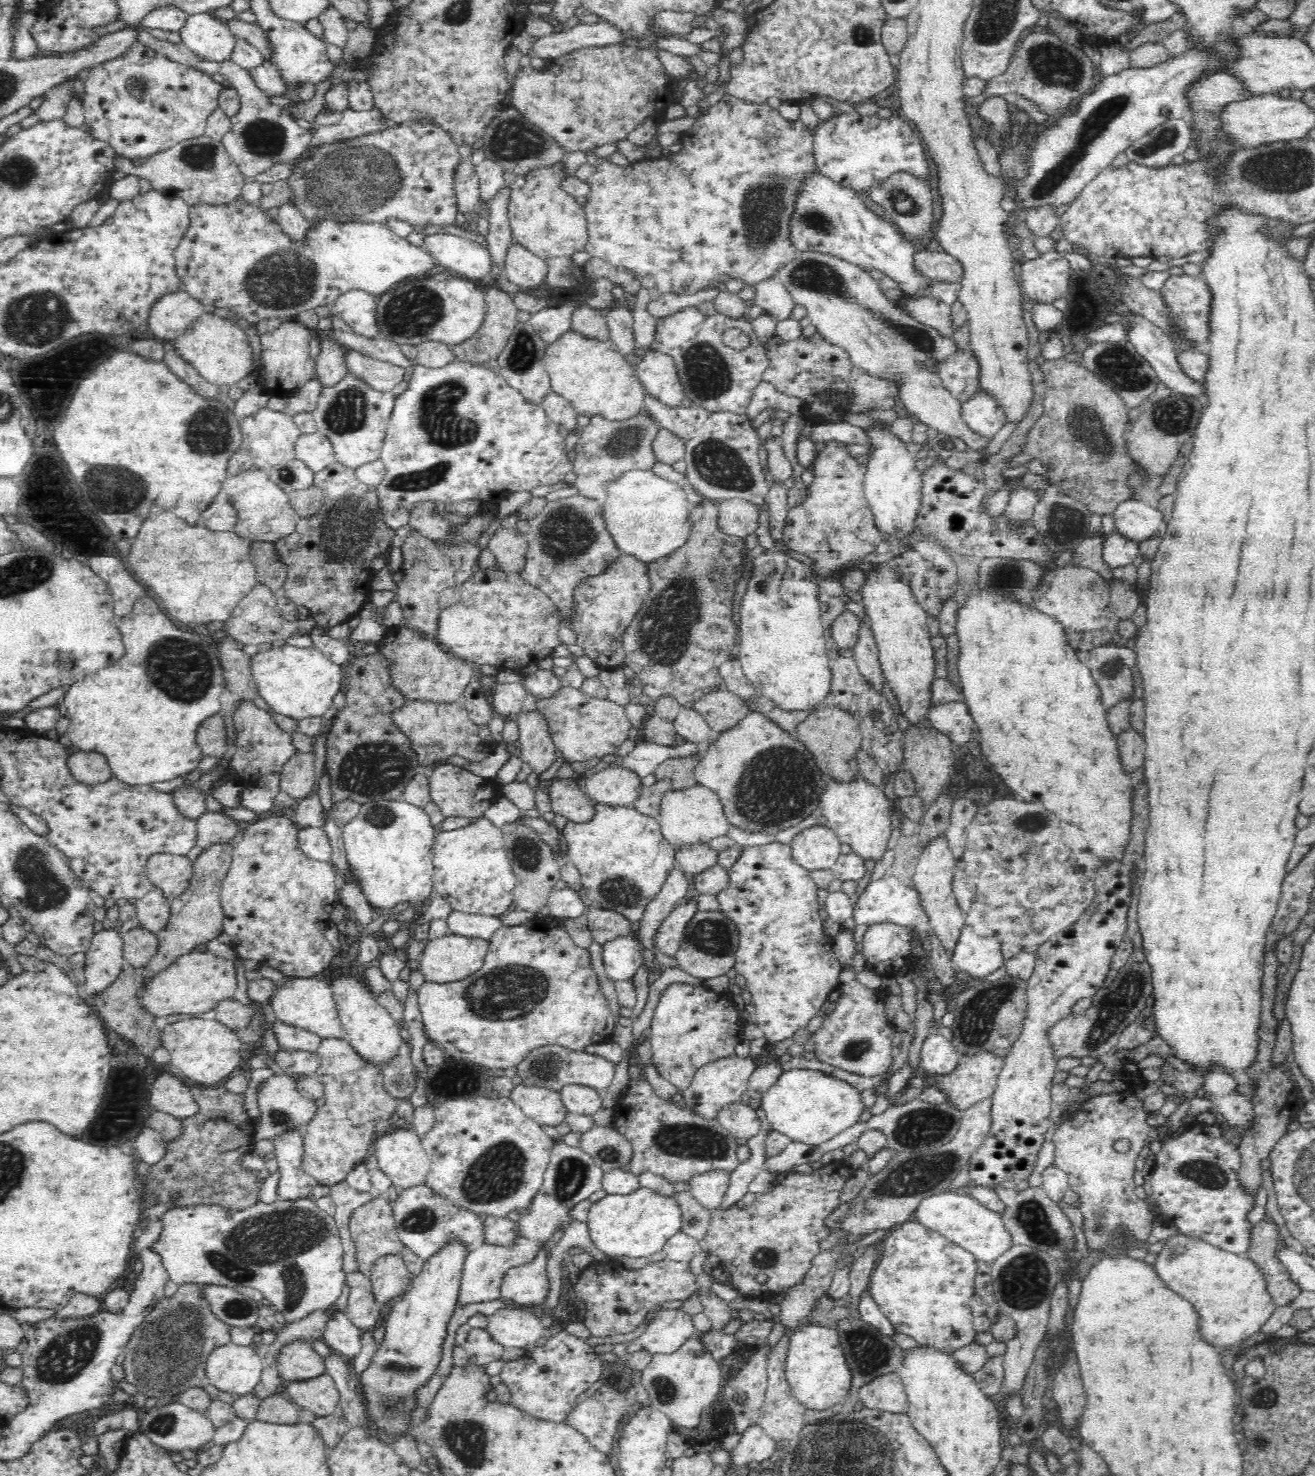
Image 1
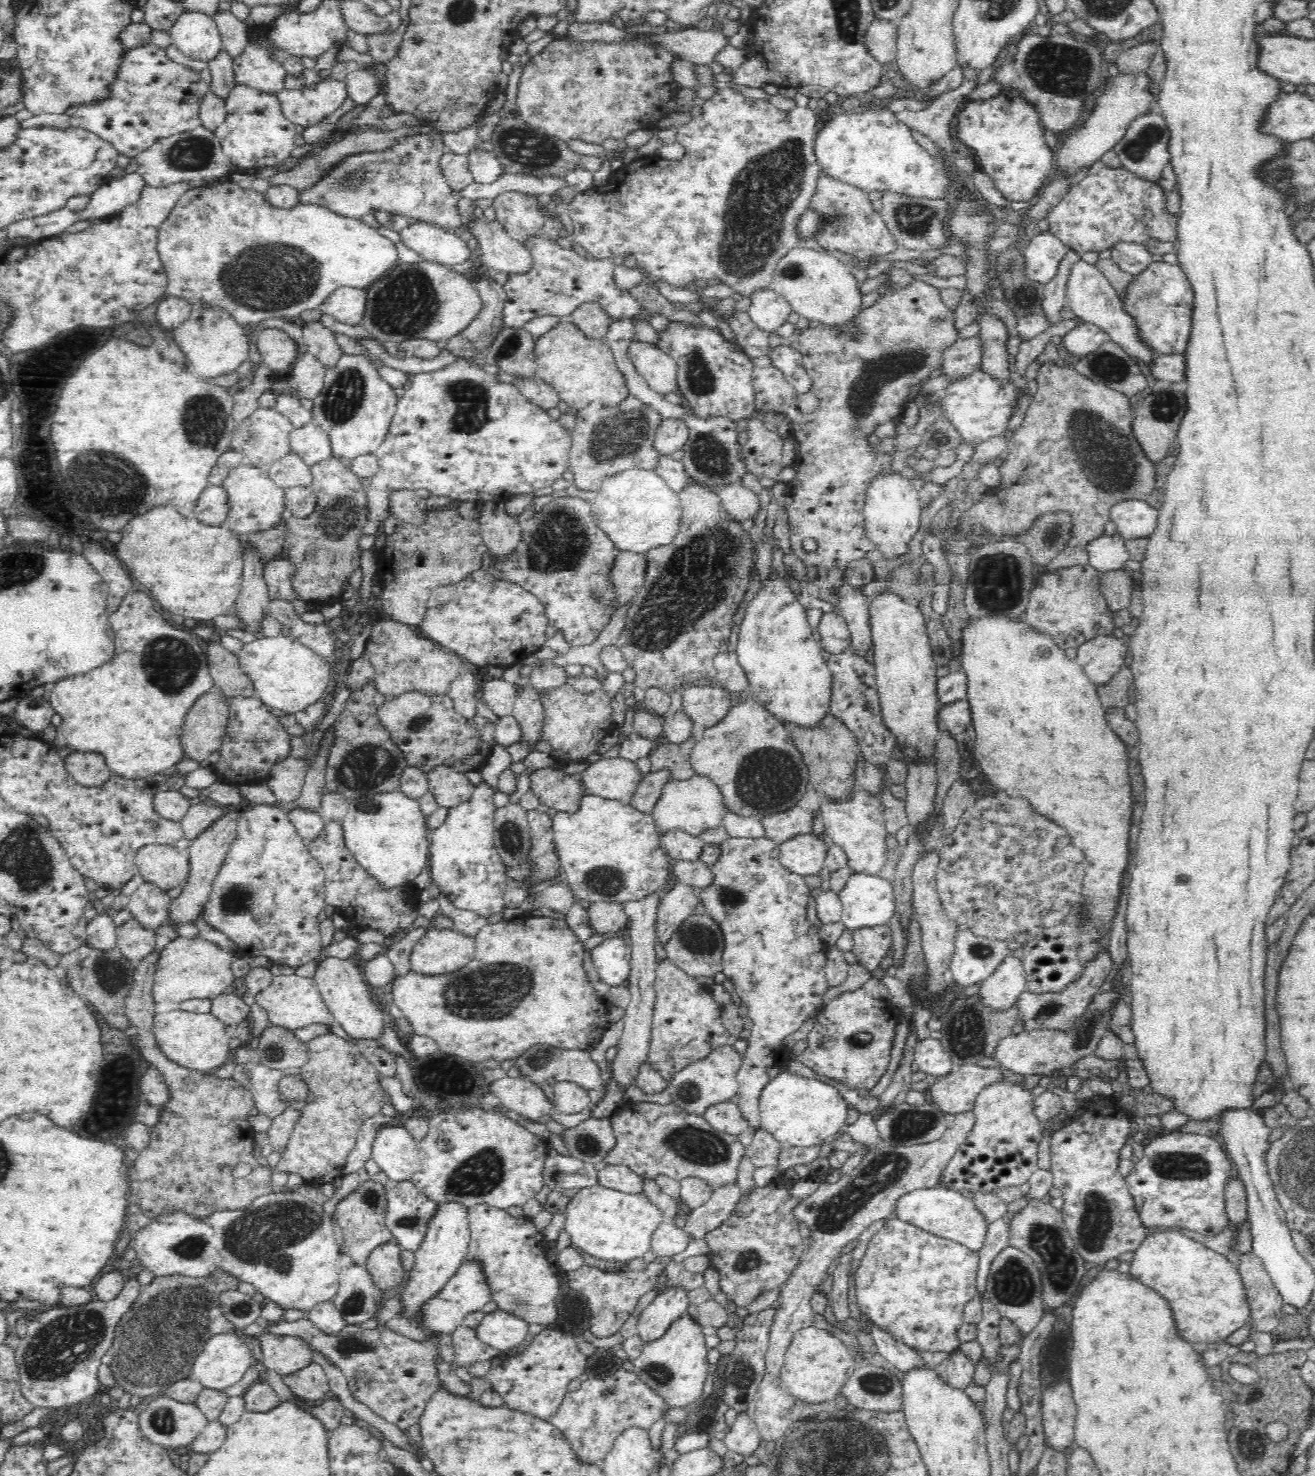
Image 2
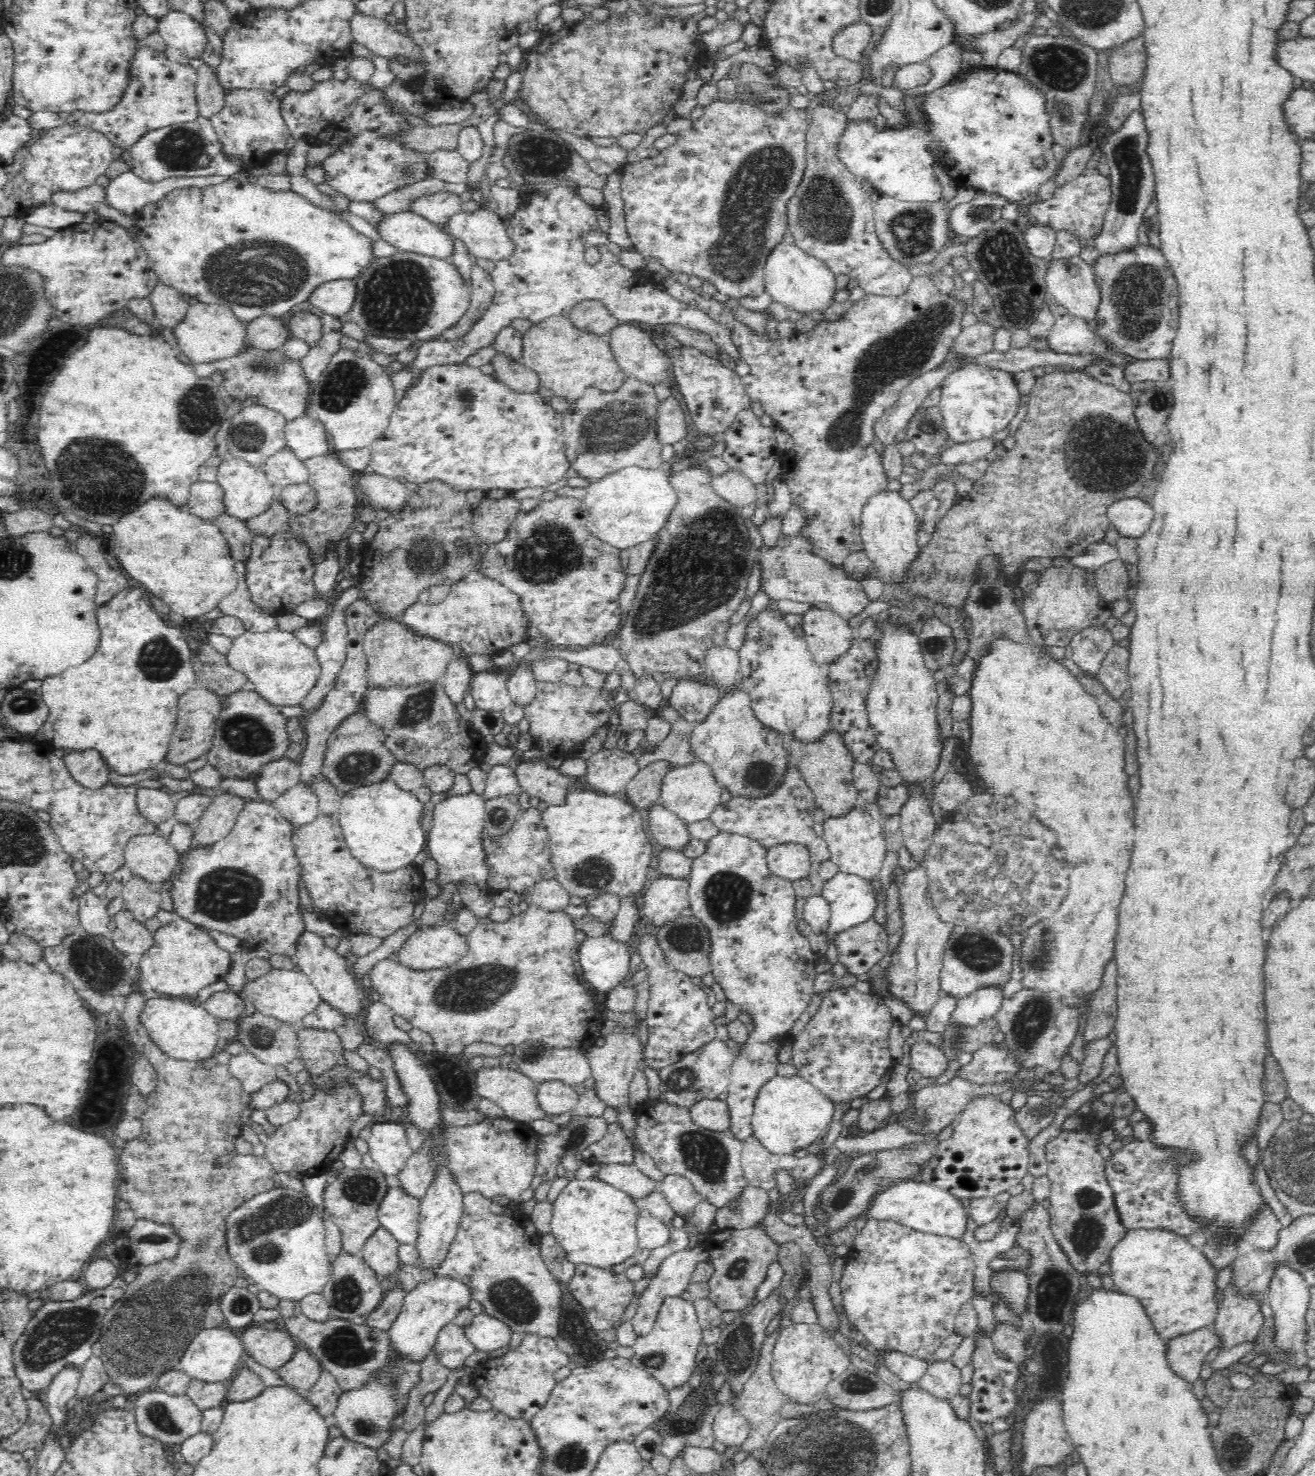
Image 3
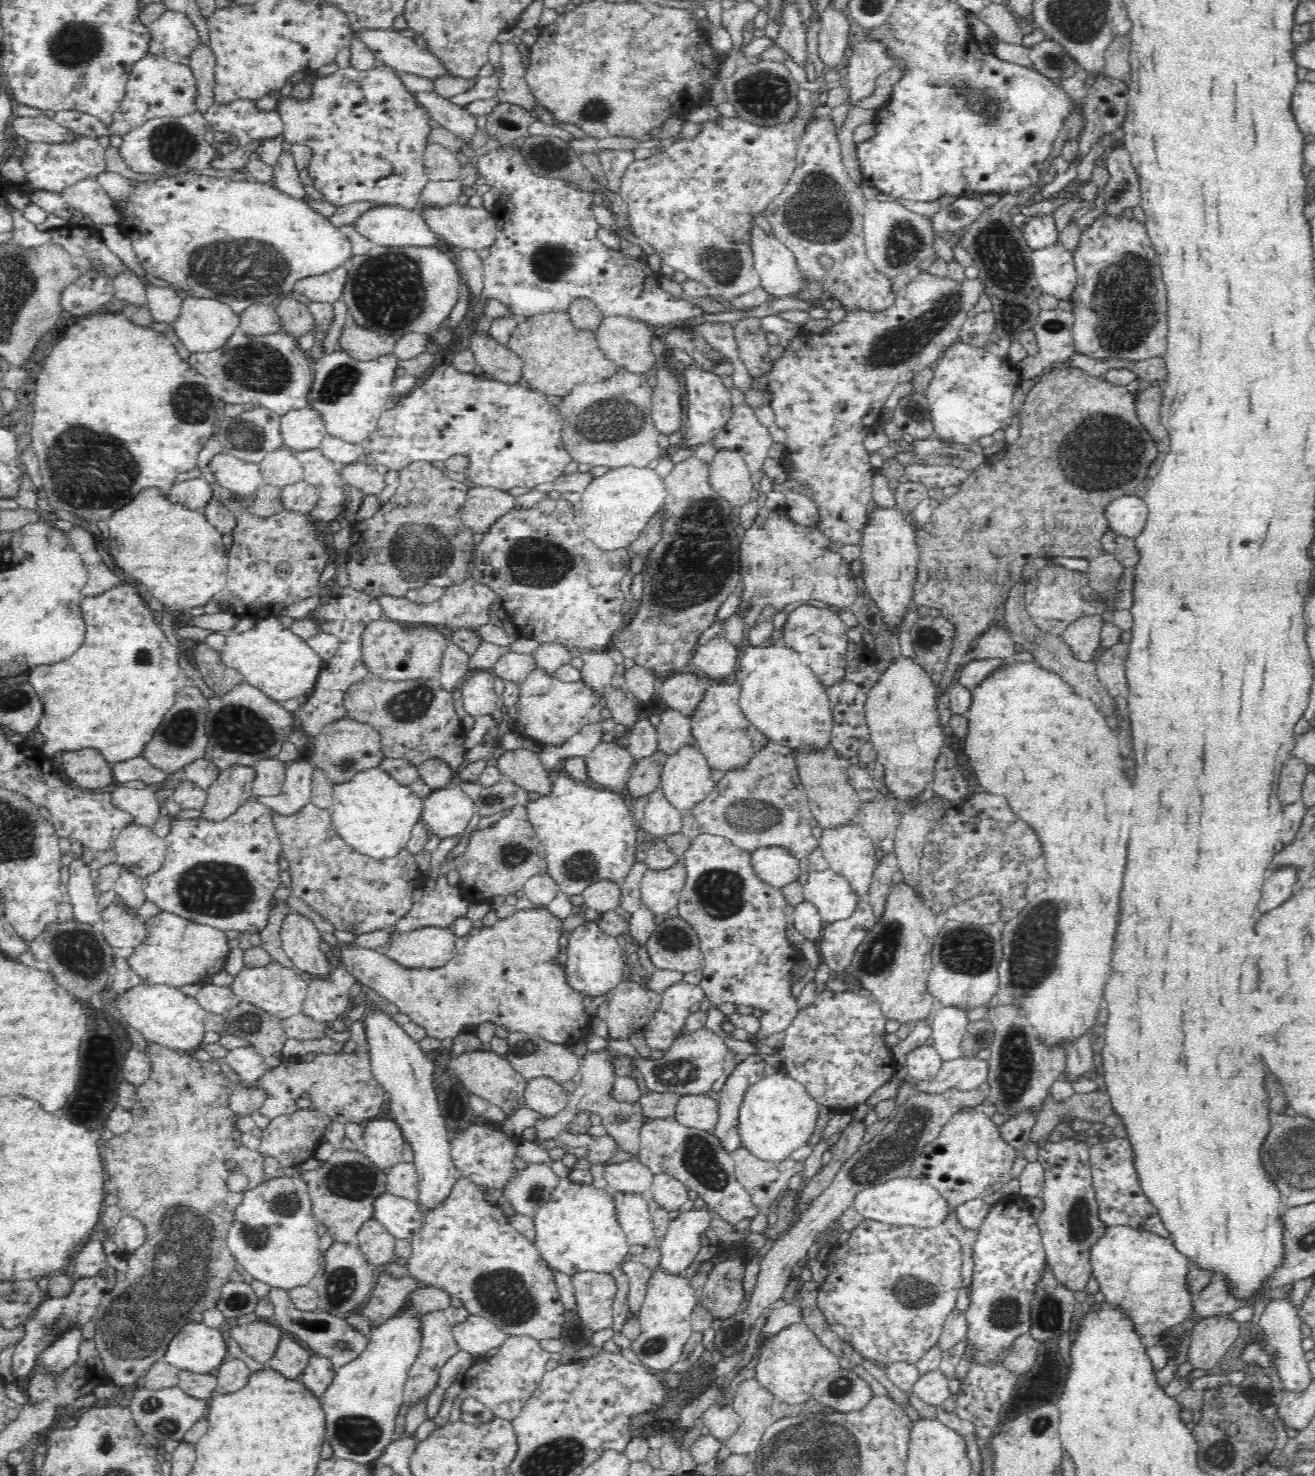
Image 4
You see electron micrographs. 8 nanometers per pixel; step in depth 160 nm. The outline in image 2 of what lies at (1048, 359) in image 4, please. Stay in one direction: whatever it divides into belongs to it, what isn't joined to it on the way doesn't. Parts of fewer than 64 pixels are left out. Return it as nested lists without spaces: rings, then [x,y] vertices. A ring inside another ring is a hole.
[[[1088,322],[1076,324],[1062,337],[1064,348],[1070,354],[1082,357],[1094,352],[1102,343],[1108,340],[1110,338],[1106,333]]]

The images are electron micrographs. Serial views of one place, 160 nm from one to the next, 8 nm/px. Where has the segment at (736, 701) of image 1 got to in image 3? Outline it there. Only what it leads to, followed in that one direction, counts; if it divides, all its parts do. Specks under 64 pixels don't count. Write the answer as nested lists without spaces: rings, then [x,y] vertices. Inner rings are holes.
[[[686,678],[672,688],[672,694],[666,702],[686,721],[695,724],[706,720],[706,715],[714,708],[720,695],[720,688],[712,688]]]

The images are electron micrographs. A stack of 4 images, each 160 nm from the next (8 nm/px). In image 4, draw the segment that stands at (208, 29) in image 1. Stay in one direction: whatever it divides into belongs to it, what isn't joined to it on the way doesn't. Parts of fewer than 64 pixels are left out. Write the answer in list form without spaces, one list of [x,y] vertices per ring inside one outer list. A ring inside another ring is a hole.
[[[166,8],[148,25],[148,33],[164,46],[166,60],[179,63],[180,59],[199,44],[199,34],[194,23],[184,12]]]

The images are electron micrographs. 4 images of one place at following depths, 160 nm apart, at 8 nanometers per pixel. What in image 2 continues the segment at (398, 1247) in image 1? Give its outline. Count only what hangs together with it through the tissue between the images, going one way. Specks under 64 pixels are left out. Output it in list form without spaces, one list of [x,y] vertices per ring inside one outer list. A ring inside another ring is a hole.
[[[374,1180],[360,1182],[358,1188],[350,1189],[350,1194],[336,1202],[336,1219],[344,1236],[342,1252],[348,1254],[355,1263],[365,1265],[369,1252],[380,1243],[394,1238],[391,1230],[384,1225],[387,1208],[385,1186]]]

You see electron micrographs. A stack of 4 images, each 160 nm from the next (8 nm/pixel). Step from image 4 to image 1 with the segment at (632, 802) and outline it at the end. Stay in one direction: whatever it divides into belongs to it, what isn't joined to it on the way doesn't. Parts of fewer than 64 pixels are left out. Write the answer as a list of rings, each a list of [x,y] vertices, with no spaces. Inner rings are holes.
[[[688,843],[675,846],[675,859],[686,873],[695,873],[717,863],[717,851],[709,843]]]

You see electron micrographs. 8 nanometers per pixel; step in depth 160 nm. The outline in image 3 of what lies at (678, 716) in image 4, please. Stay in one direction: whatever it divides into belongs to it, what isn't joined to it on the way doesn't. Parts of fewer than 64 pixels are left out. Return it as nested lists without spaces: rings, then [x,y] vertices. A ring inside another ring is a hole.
[[[680,716],[672,724],[668,736],[659,742],[656,748],[645,749],[637,755],[638,769],[642,769],[656,760],[666,760],[670,762],[670,767],[674,768],[694,761],[696,758],[690,745],[692,732],[693,724]]]

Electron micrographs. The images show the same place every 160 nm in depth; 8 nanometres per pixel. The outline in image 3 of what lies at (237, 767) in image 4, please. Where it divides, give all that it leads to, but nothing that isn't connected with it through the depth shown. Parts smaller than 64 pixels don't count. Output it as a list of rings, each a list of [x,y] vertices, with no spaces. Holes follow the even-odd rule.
[[[218,792],[211,800],[204,814],[192,825],[192,844],[210,845],[225,837],[248,802],[238,794],[228,792]]]

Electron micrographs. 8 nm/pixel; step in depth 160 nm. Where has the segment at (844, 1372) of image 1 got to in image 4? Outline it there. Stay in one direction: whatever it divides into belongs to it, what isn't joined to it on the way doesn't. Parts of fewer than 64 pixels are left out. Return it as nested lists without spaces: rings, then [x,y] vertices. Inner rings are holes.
[[[794,1323],[779,1330],[765,1342],[754,1366],[754,1379],[758,1381],[776,1400],[787,1405],[805,1405],[812,1398],[814,1385],[824,1377],[840,1370],[840,1358],[820,1342],[805,1323]]]

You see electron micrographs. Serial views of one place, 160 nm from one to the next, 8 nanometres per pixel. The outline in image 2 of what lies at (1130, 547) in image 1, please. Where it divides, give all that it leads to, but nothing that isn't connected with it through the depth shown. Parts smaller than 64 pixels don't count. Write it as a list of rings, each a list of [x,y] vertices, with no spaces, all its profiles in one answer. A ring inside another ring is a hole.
[[[1102,535],[1088,542],[1084,547],[1088,552],[1088,564],[1099,571],[1122,569],[1129,560],[1129,554],[1124,546],[1124,538]]]

